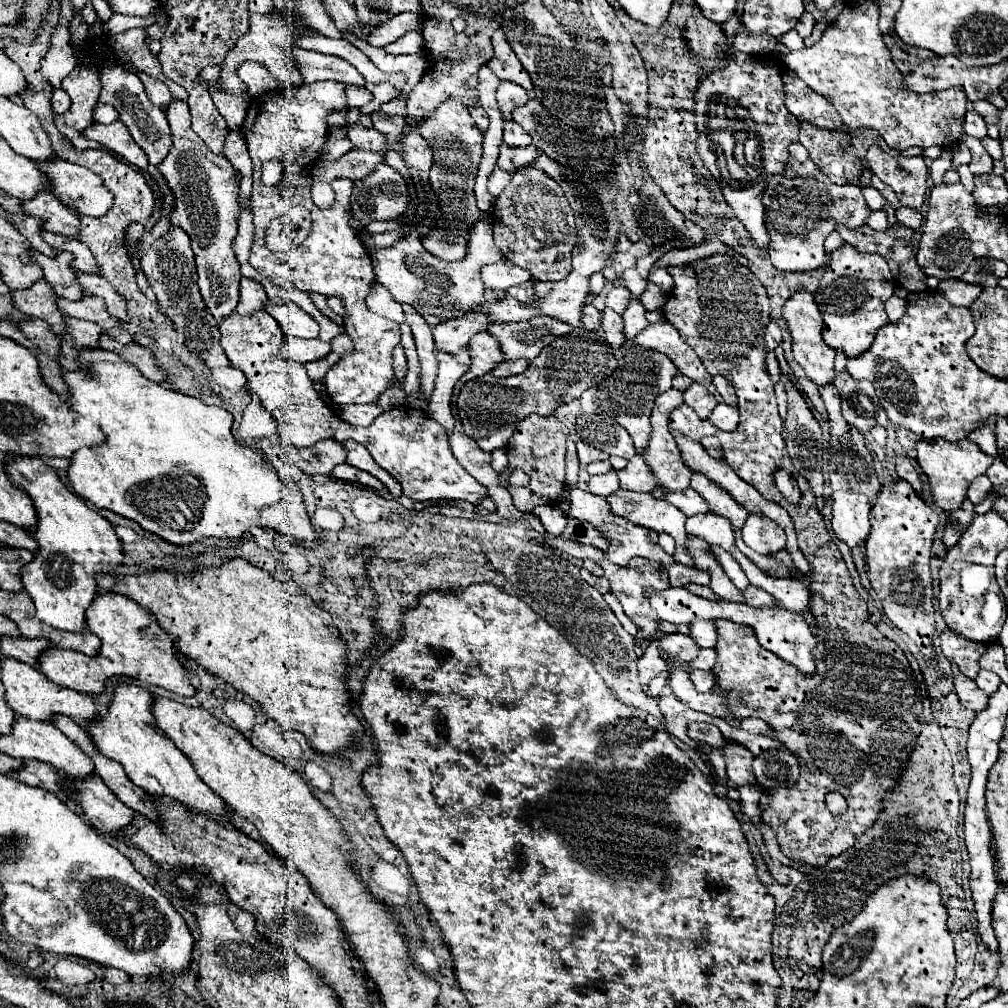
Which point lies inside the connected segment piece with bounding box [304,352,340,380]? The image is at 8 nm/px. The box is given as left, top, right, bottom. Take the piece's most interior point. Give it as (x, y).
(316, 370)

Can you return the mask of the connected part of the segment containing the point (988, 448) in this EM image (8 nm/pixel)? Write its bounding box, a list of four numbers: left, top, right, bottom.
[968,418,998,458]

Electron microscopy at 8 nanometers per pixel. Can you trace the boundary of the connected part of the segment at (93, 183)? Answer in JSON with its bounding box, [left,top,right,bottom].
[34,158,114,216]

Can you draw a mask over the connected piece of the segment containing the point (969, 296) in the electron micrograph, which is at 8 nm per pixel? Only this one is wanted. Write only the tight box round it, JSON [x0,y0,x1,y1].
[938,280,980,306]

